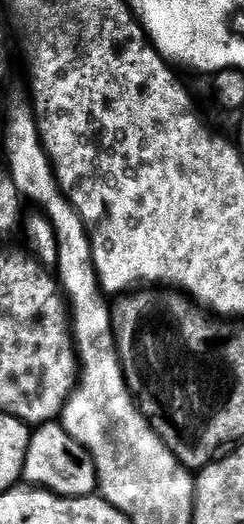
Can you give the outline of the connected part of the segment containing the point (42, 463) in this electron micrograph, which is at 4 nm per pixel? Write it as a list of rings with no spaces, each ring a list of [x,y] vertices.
[[[58,421],[43,423],[33,428],[22,479],[27,484],[44,487],[58,495],[67,495],[69,499],[92,495],[98,491],[98,469],[94,459],[88,449],[84,449],[80,441],[70,436]]]

